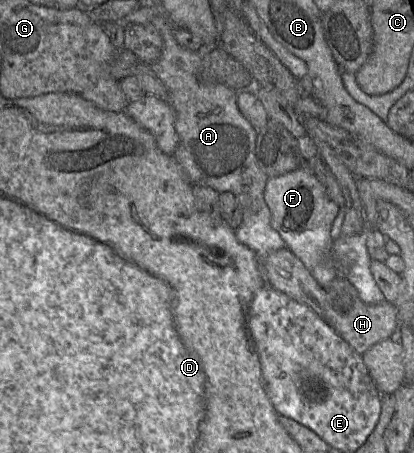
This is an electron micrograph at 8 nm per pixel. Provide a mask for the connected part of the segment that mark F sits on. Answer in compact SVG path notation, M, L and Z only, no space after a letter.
M307 168L298 169L267 180L264 200L271 212L271 225L280 234L287 248L300 259L322 287L337 276L332 256L331 227L339 207L326 193L324 186Z

